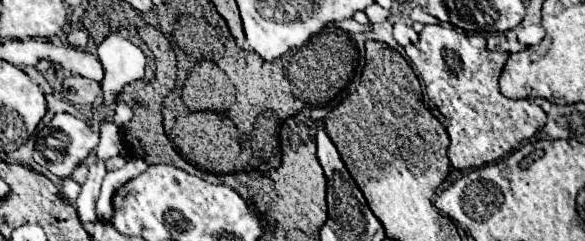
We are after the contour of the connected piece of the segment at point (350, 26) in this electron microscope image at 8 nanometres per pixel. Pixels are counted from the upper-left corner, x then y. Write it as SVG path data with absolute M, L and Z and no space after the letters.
M345 19L345 21L337 21L337 23L333 23L335 27L339 27L339 29L343 29L343 31L347 31L347 33L363 33L363 31L367 31L369 29L369 25L359 25L357 21L353 21L353 19Z

